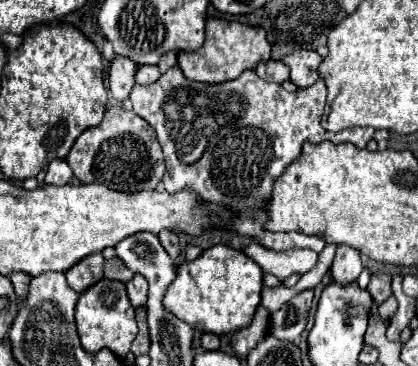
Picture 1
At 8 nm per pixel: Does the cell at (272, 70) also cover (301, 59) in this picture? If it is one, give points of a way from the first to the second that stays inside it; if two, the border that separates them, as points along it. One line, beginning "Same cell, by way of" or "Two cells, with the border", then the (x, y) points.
Two cells, with the border (281, 61), (284, 64), (286, 64), (286, 66), (289, 66), (289, 79)

